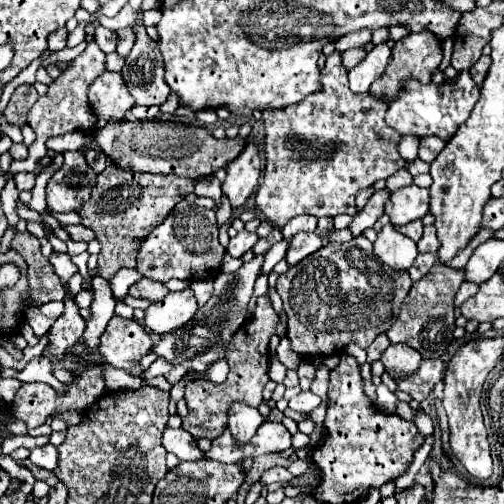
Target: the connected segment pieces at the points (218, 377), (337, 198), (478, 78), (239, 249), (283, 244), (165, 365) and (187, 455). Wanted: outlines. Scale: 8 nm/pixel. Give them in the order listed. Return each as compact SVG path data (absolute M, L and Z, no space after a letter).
M220 359L216 363L212 363L202 373L198 373L198 371L190 371L190 373L194 373L194 375L206 375L206 381L212 381L212 383L222 383L226 379L226 375L228 375L228 363L226 363L226 359Z
M334 51L322 69L320 89L302 103L262 111L266 127L266 171L256 193L256 207L274 227L284 227L292 217L354 215L356 193L378 179L394 175L406 165L398 153L400 133L384 123L384 101L356 95L348 87L342 53Z
M482 55L482 57L472 65L470 75L472 75L472 79L474 79L474 83L476 83L476 85L482 85L482 81L484 81L484 77L486 77L488 67L490 67L490 57L486 57L486 55Z
M240 231L234 239L230 239L226 251L232 255L232 257L242 257L248 249L254 247L254 243L258 241L258 235L256 233L250 233L250 231Z
M282 239L282 241L278 241L278 243L264 255L262 273L270 273L270 271L274 269L274 265L284 259L284 255L286 255L286 251L288 251L288 245L290 245L290 239Z
M158 357L146 371L144 371L144 377L152 379L152 377L158 377L158 375L166 375L174 365L170 361L166 361L164 357Z
M166 429L162 445L180 461L204 461L206 453L196 445L196 439L184 429Z

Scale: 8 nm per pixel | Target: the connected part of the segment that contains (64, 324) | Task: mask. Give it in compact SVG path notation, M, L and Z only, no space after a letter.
M66 291L64 305L66 305L64 315L58 317L50 329L50 353L58 359L76 345L76 341L82 337L86 329L86 321L78 313L80 307L76 305L74 295L70 295L68 291Z

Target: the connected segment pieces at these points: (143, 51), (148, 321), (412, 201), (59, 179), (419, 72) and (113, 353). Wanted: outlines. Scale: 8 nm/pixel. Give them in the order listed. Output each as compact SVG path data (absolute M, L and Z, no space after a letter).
M136 27L136 43L126 59L122 77L136 105L162 105L170 89L164 81L164 61L156 43L146 35L144 27Z
M190 289L168 293L168 297L146 309L144 325L156 335L166 335L184 327L194 317L196 309L196 297Z
M418 185L402 187L392 193L386 203L386 215L392 225L404 225L416 219L422 219L430 213L430 193Z
M64 151L62 167L52 175L46 187L46 201L52 211L68 213L78 211L90 201L96 185L96 173L86 163L82 151Z
M410 33L408 37L396 41L390 63L384 75L372 85L370 93L390 101L394 99L404 77L414 77L422 83L430 83L432 71L438 69L440 61L442 45L436 41L436 37L428 37L428 33Z
M118 315L110 319L110 365L126 369L132 375L142 375L142 369L134 365L150 351L150 347L152 339L148 331L134 319L124 319Z

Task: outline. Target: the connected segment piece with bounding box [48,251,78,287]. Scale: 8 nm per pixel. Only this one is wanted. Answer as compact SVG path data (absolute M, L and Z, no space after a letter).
M52 251L52 255L48 257L48 261L54 265L54 269L56 269L56 275L60 277L62 285L64 285L64 287L68 287L68 281L70 281L70 277L78 273L78 267L72 263L70 255L68 255L68 253L56 253L56 251Z

